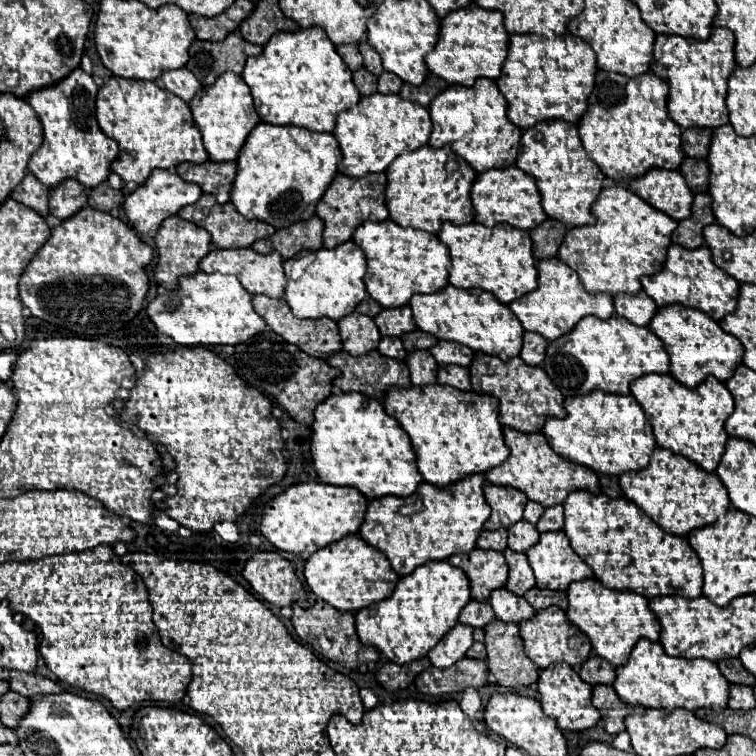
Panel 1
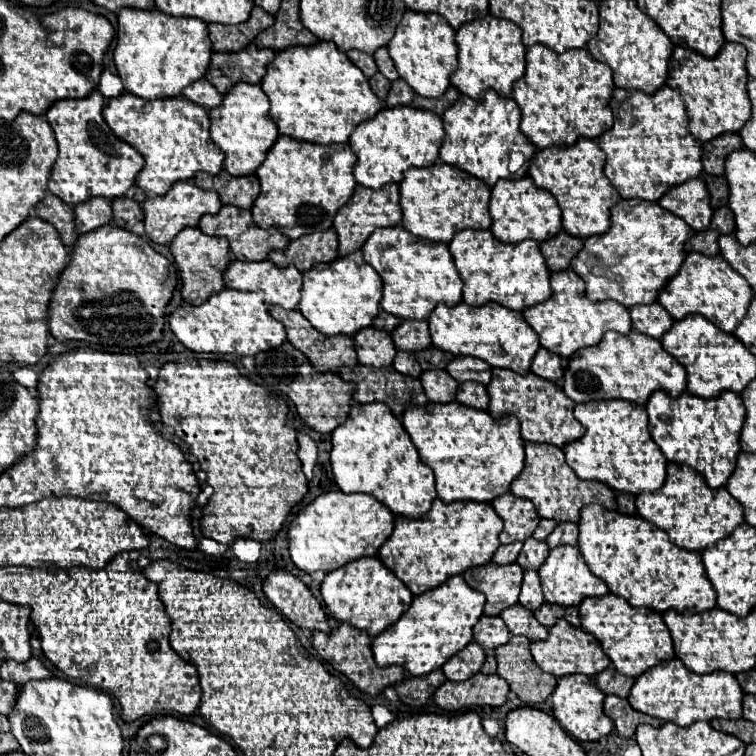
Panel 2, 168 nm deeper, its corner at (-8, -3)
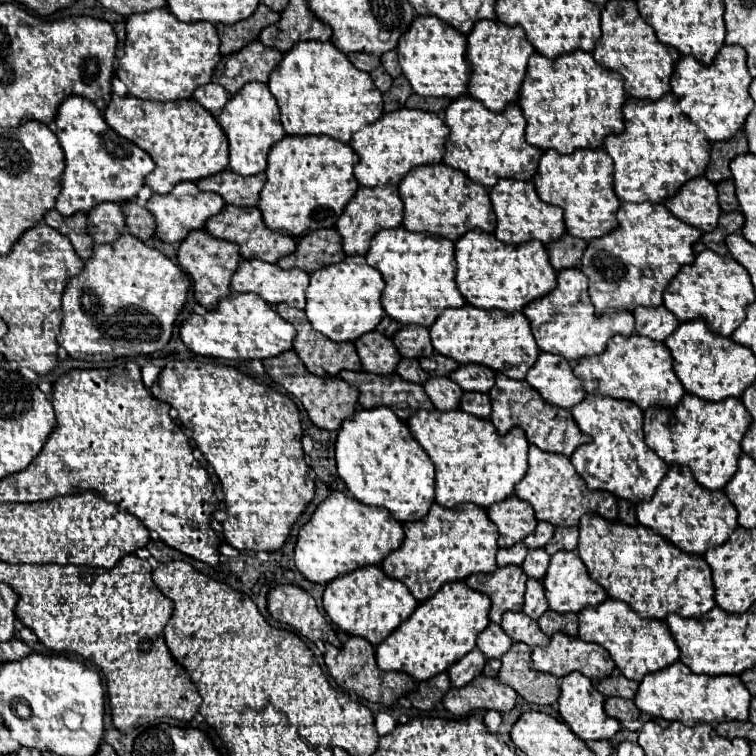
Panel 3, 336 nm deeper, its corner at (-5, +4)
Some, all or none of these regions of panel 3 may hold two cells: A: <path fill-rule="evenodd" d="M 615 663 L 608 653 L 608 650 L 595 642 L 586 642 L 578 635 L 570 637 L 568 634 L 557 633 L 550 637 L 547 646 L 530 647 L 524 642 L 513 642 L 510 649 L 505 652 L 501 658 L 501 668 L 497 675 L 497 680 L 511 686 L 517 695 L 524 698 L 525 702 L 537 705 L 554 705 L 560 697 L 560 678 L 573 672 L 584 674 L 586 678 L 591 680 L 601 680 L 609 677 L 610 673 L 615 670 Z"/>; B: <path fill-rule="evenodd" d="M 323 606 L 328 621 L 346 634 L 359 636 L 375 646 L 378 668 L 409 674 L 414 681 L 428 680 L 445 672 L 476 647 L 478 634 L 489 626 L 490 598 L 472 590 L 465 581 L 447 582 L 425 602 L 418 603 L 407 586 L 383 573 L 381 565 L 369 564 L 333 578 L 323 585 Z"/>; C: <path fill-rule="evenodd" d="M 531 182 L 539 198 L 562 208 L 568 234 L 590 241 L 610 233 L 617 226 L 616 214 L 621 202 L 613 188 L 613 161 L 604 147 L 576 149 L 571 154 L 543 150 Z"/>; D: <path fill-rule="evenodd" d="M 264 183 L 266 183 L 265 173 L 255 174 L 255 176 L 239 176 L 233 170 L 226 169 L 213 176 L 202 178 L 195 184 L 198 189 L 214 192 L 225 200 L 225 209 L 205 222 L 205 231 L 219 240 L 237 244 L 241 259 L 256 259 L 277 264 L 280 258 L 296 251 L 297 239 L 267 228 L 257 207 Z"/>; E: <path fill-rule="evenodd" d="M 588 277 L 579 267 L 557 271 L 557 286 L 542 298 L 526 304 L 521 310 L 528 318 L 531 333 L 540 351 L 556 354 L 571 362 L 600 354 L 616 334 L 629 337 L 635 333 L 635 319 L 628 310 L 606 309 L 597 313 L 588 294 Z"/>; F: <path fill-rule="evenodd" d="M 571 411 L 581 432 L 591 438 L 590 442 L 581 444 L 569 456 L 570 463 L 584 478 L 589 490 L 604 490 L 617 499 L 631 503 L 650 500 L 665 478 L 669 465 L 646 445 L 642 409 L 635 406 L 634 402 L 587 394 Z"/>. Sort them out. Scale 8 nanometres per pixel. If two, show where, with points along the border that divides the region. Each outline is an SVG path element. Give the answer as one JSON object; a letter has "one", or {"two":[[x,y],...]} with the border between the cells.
{"A":{"two":[[532,647],[530,655],[531,665],[539,671],[552,673],[559,678]]},"B":{"two":[[419,603],[409,616],[375,647]]},"C":"one","D":{"two":[[225,205],[233,204],[256,207]]},"E":"one","F":"one"}

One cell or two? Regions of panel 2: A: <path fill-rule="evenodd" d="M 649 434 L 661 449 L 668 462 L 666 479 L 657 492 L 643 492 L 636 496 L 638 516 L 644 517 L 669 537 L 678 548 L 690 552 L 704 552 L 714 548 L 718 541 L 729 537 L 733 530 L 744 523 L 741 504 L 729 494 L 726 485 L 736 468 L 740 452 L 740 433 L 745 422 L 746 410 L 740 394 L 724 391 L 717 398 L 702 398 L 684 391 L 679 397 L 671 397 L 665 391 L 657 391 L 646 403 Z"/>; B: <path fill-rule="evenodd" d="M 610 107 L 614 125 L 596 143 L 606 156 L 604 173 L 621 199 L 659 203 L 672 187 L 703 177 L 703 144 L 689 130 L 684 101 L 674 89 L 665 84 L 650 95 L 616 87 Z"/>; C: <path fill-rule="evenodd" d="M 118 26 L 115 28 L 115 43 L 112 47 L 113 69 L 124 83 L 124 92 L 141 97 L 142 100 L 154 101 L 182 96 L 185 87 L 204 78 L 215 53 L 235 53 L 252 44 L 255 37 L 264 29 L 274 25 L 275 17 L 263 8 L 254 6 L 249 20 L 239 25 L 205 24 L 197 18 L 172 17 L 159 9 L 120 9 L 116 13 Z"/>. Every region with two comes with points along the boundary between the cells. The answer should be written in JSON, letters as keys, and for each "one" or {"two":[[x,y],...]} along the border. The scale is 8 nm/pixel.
{"A":{"two":[[668,462],[686,464],[693,468],[711,488],[721,486],[725,488]]},"B":"one","C":{"two":[[208,24],[208,36],[213,51]]}}

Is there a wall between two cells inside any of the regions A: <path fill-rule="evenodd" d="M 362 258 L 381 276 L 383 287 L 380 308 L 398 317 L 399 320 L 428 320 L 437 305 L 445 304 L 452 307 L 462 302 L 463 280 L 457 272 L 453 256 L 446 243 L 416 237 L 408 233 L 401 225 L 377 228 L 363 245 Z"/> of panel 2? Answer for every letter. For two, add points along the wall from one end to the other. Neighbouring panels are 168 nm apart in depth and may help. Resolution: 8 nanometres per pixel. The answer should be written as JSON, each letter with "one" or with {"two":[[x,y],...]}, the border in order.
{"A":"one"}

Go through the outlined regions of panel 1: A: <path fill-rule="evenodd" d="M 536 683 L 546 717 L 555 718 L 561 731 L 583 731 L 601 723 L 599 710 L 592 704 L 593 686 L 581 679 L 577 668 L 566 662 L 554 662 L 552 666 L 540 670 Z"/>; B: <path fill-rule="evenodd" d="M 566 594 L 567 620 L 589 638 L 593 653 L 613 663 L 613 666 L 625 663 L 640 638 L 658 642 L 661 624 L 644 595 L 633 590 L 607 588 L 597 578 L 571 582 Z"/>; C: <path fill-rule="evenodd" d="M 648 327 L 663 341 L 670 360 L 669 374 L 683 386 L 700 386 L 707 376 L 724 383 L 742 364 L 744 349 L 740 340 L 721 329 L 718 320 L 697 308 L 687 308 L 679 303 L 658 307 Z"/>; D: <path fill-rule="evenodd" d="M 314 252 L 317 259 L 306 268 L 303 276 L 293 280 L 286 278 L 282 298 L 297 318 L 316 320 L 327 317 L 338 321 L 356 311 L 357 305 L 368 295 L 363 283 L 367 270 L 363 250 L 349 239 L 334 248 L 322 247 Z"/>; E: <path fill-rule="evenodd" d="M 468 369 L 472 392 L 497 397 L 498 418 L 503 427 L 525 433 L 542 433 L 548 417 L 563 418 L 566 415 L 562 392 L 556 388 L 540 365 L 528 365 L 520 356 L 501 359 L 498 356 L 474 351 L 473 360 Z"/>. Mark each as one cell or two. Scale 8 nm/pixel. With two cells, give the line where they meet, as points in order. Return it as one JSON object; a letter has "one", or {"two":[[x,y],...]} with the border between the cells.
{"A":"one","B":"one","C":"one","D":"one","E":"one"}

